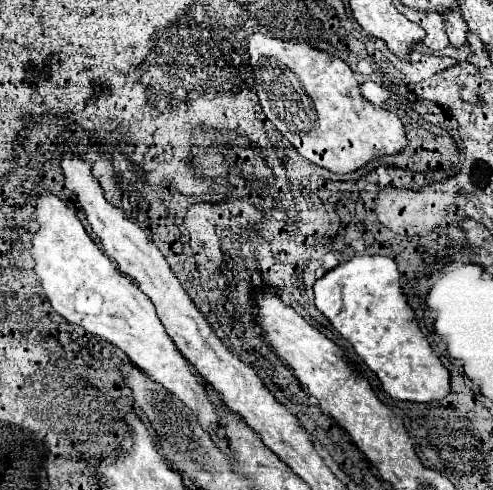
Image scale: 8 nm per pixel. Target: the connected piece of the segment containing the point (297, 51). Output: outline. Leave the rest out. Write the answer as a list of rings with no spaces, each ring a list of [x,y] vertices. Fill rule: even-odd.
[[[253,34],[247,38],[251,64],[261,72],[263,80],[255,82],[259,102],[265,116],[295,146],[303,158],[321,158],[321,168],[335,174],[349,174],[379,156],[403,152],[407,136],[397,114],[377,108],[361,96],[359,82],[351,68],[329,58],[327,52],[313,50],[301,42],[283,42]]]

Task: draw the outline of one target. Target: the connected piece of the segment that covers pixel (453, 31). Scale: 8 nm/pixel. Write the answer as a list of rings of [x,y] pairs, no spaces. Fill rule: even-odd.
[[[447,8],[443,12],[443,22],[445,22],[445,32],[449,36],[449,42],[453,48],[459,48],[467,42],[467,22],[463,20],[461,12],[455,8]]]

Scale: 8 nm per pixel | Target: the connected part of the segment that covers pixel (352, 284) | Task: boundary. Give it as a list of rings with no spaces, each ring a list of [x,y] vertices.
[[[355,256],[329,270],[315,282],[315,306],[353,344],[357,356],[377,374],[391,398],[423,404],[443,400],[449,394],[449,370],[421,334],[391,258]]]

